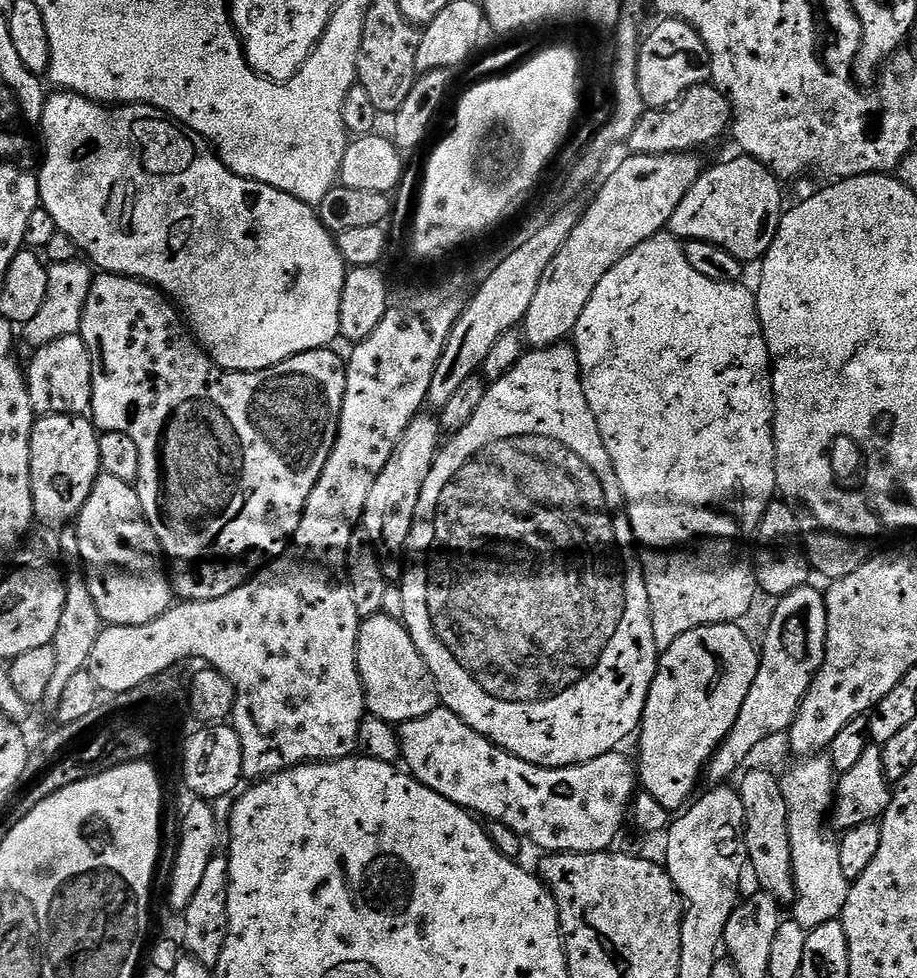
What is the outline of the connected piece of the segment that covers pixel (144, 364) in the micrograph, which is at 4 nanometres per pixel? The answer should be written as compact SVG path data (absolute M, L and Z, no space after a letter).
M100 274L93 279L90 294L86 298L86 306L82 310L82 322L78 334L86 342L92 359L90 419L100 432L130 434L130 438L134 438L134 443L138 446L140 468L134 487L144 516L150 522L156 541L160 544L160 552L170 561L170 579L175 595L181 601L186 601L213 600L230 594L230 590L242 586L253 573L265 567L269 558L284 553L302 522L302 514L306 510L306 502L314 486L321 483L325 475L324 467L327 464L329 467L337 451L336 435L340 432L340 420L342 421L344 416L346 382L350 378L350 372L344 369L343 358L338 353L332 352L336 350L327 347L298 354L278 366L270 366L257 372L231 372L219 368L209 358L208 353L196 343L195 336L182 319L176 305L159 288L147 284L145 280L111 274Z

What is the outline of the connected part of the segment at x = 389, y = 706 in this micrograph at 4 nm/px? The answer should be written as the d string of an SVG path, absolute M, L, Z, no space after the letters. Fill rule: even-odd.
M388 615L371 616L361 623L356 643L356 661L367 711L390 725L399 726L434 711L440 704L440 695L407 628L397 617L395 620Z

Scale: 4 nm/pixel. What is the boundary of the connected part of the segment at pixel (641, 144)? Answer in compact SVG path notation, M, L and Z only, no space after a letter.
M699 84L686 90L686 94L682 94L682 98L678 98L678 102L670 106L645 110L642 118L638 118L638 126L634 126L630 138L626 141L627 151L637 156L695 153L700 150L696 148L704 148L707 144L714 143L723 132L725 135L729 131L732 114L730 102L717 90L715 84Z

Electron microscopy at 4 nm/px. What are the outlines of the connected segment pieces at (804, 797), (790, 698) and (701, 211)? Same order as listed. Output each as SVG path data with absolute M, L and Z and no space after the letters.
M817 754L801 759L800 764L787 777L783 777L784 797L788 807L788 825L790 826L790 850L792 851L792 872L796 876L796 899L790 908L791 919L798 922L798 926L809 930L822 926L822 922L840 920L844 915L846 898L850 882L846 874L842 874L842 865L838 859L838 843L835 839L828 840L824 833L824 823L830 820L830 813L836 794L838 774L832 769L832 761L827 755Z
M812 587L799 588L775 601L776 609L772 612L772 621L769 622L768 629L764 632L764 648L762 644L759 649L760 665L758 666L758 674L754 678L754 686L750 686L750 694L746 694L746 702L742 702L742 710L738 710L738 718L734 721L730 734L726 734L724 741L716 747L715 754L708 760L706 780L708 776L709 785L720 786L731 781L728 779L732 775L735 777L749 763L749 761L747 762L748 755L759 744L766 743L771 736L783 737L791 728L794 718L802 706L802 698L806 698L806 694L822 666L826 650L824 592Z
M743 154L737 160L705 167L698 182L690 186L686 198L678 202L678 210L670 218L667 231L681 241L701 240L722 246L741 262L759 261L768 253L770 242L785 211L781 181L766 166Z

